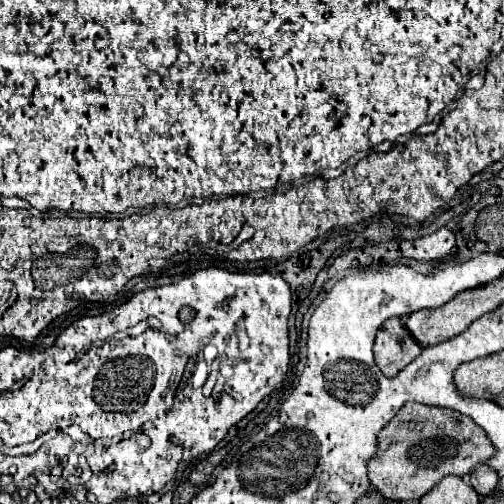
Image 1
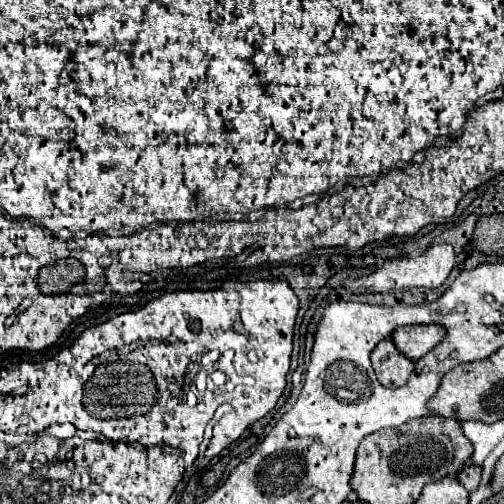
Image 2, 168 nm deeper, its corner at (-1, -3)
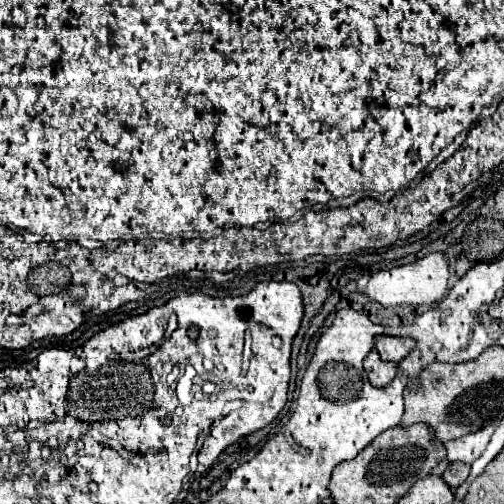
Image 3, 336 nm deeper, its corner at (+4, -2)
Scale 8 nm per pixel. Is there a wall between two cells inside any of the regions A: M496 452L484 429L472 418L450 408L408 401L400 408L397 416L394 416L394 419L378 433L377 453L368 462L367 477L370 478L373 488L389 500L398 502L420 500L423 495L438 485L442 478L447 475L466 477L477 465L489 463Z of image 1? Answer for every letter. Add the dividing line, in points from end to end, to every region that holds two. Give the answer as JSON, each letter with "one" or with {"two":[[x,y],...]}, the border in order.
{"A":"one"}

